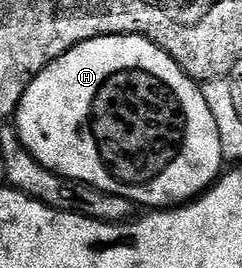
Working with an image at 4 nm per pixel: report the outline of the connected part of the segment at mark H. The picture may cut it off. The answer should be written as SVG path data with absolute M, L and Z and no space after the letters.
M101 36L84 42L68 50L60 58L56 58L56 62L49 64L28 86L16 113L16 127L22 144L48 170L59 172L70 180L79 180L82 184L89 184L91 188L99 188L102 192L120 194L136 206L147 204L145 207L150 210L165 210L198 199L203 192L213 188L214 181L224 172L220 133L216 131L216 121L212 119L212 114L208 111L208 102L204 102L201 87L167 52L160 50L160 46L156 46L143 36Z

